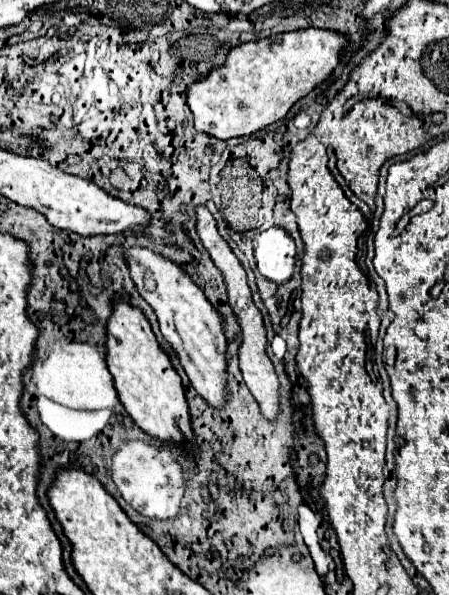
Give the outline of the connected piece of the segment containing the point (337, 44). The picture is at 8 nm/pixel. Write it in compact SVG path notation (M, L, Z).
M298 29L234 47L222 67L188 91L194 127L216 139L252 135L286 117L290 107L326 81L340 65L348 37L330 29Z

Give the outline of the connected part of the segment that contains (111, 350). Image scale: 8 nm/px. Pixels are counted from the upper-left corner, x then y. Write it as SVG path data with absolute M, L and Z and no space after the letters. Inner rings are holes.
M116 301L114 313L108 321L106 347L108 347L106 355L108 369L114 377L118 397L128 415L132 417L132 421L152 439L180 447L180 437L186 437L188 447L192 451L198 451L182 379L176 373L174 365L170 363L170 357L162 351L144 313L136 307L130 307L124 301Z

